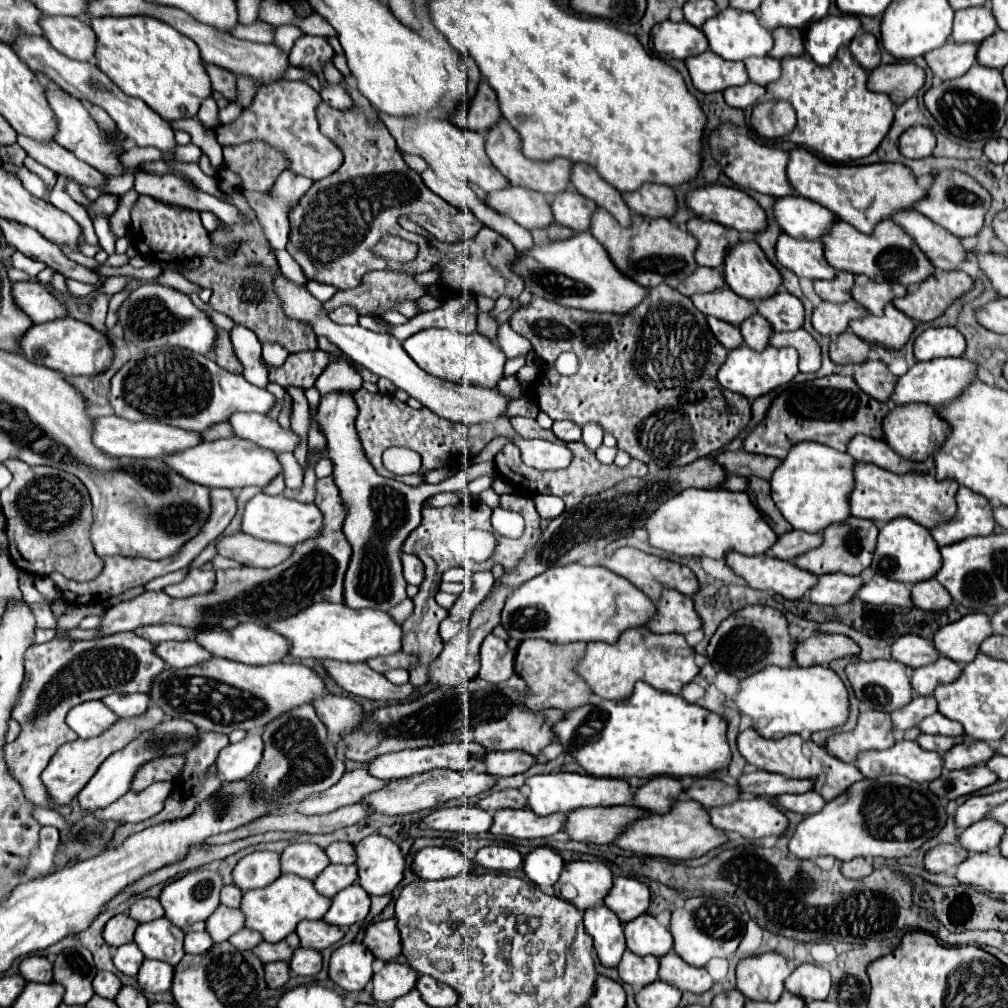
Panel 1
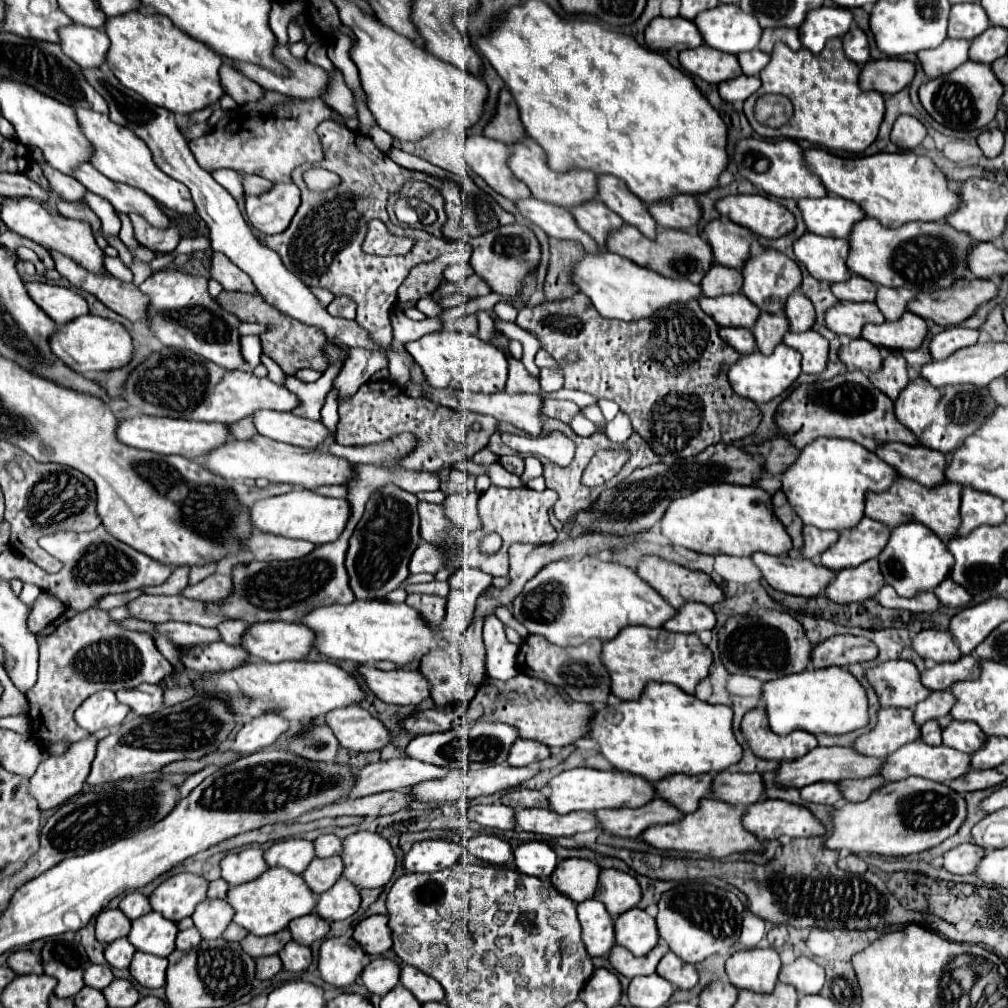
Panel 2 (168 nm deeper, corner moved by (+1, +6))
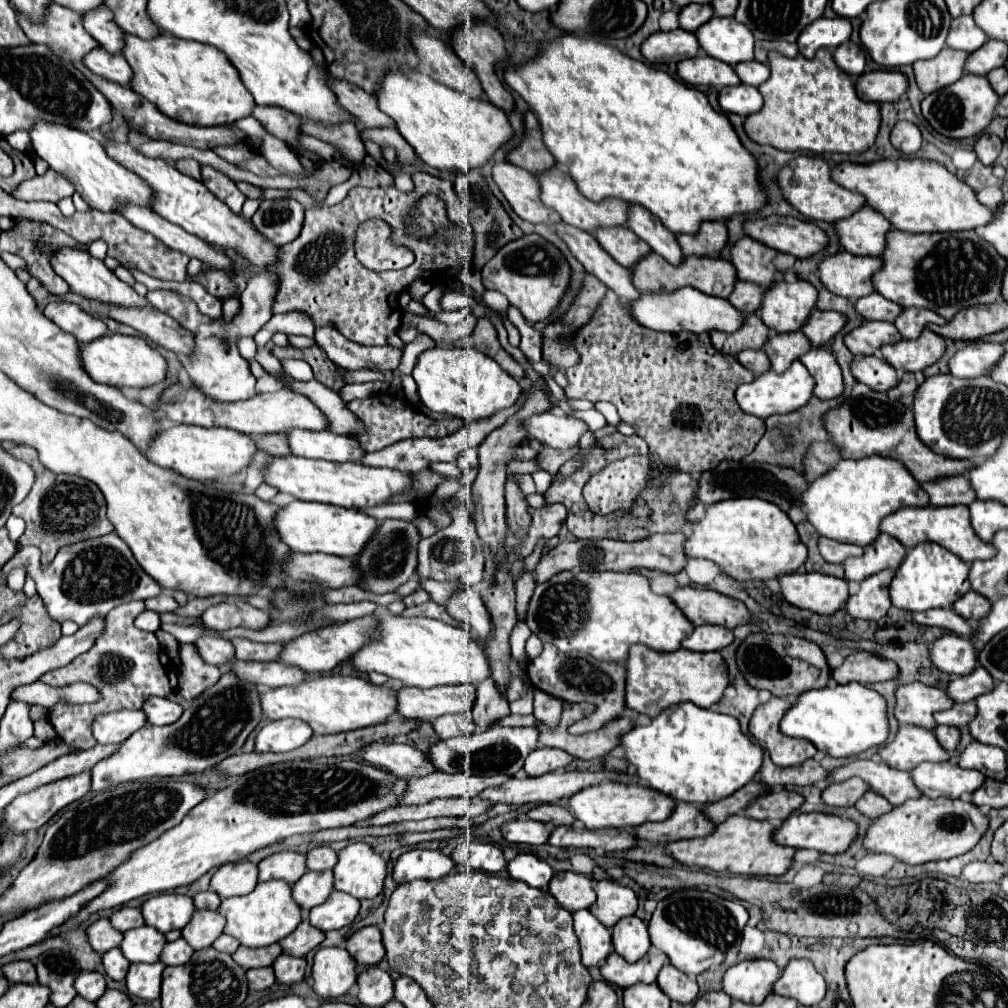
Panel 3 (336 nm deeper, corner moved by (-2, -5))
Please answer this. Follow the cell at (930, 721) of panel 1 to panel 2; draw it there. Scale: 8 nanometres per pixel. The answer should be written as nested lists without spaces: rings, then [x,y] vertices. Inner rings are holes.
[[[955,720],[943,730],[943,744],[949,748],[967,752],[967,754],[981,750],[985,740],[987,740],[987,736],[973,722],[957,722]]]

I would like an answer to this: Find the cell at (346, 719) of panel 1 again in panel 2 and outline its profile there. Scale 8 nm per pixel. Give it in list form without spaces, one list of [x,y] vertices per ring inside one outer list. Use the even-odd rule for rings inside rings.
[[[347,706],[325,716],[339,744],[355,752],[381,750],[391,742],[391,732],[361,706]]]

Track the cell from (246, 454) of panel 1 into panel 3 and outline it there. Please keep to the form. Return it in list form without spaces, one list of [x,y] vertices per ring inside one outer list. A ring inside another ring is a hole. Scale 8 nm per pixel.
[[[286,455],[272,457],[272,461],[266,463],[264,483],[276,487],[282,493],[290,493],[302,501],[318,501],[338,507],[372,507],[386,503],[390,495],[406,489],[412,483],[412,475],[406,475],[396,469],[366,467],[360,463],[332,463]]]

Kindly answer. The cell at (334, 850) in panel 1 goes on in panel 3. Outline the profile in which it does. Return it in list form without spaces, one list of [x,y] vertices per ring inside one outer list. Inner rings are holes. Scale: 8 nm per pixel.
[[[318,845],[314,847],[308,855],[308,869],[310,871],[326,871],[326,869],[334,869],[334,865],[338,863],[338,853],[334,849],[330,849],[328,845]]]

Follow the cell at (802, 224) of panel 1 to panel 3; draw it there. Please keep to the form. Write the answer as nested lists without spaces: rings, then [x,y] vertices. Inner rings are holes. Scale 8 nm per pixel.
[[[868,205],[850,217],[834,221],[832,225],[840,247],[854,255],[882,253],[886,245],[886,233],[890,231],[890,223]]]

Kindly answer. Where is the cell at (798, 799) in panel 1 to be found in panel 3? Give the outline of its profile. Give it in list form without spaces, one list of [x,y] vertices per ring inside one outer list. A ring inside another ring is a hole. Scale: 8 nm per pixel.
[[[852,777],[838,785],[826,787],[822,791],[822,801],[830,807],[852,807],[864,795],[864,791],[868,791],[868,785],[862,779]]]

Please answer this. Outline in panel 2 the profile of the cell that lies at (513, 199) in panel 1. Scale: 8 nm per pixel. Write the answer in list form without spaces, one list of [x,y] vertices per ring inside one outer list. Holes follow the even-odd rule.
[[[527,198],[525,202],[517,202],[517,208],[525,218],[541,226],[551,238],[573,240],[573,242],[579,242],[587,254],[599,254],[597,242],[575,224],[575,218],[571,216],[569,210],[537,198]]]

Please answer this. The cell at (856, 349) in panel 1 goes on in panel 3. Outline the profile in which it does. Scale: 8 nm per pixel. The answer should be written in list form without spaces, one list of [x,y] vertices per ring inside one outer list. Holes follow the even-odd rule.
[[[874,355],[854,357],[850,369],[856,381],[868,385],[874,391],[890,391],[898,383],[896,371],[884,359]]]

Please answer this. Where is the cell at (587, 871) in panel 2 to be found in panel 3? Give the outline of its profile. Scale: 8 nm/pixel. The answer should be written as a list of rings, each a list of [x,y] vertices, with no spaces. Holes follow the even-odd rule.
[[[574,871],[556,873],[548,885],[548,893],[570,913],[588,909],[596,901],[592,879]]]

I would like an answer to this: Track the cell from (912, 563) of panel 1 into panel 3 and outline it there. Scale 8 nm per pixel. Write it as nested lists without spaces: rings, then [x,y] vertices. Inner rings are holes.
[[[928,541],[918,543],[906,553],[904,561],[896,569],[896,575],[890,583],[892,605],[904,611],[926,611],[930,607],[952,607],[952,603],[958,597],[962,597],[966,591],[970,591],[968,563],[964,563],[960,557],[940,547],[938,543],[928,543]]]

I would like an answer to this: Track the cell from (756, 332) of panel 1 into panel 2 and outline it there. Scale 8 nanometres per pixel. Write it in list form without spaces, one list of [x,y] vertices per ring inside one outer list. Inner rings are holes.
[[[767,314],[759,316],[759,322],[753,326],[753,336],[761,354],[773,354],[775,346],[783,342],[783,336],[789,332],[789,320],[785,314]]]

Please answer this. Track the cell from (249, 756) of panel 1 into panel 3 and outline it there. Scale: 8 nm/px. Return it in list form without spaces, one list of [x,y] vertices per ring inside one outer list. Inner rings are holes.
[[[278,719],[266,723],[258,735],[254,751],[258,753],[284,753],[298,749],[312,737],[312,729],[298,719]]]

